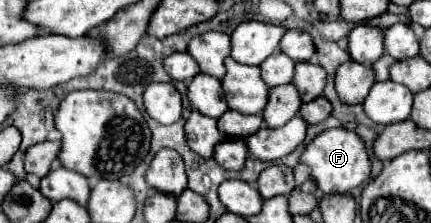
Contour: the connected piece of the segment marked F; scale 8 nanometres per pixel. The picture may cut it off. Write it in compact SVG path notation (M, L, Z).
M346 128L326 130L320 136L316 136L302 152L300 162L312 168L312 178L316 180L318 190L324 194L350 192L352 188L362 186L370 178L370 170L372 170L372 162L362 138Z

